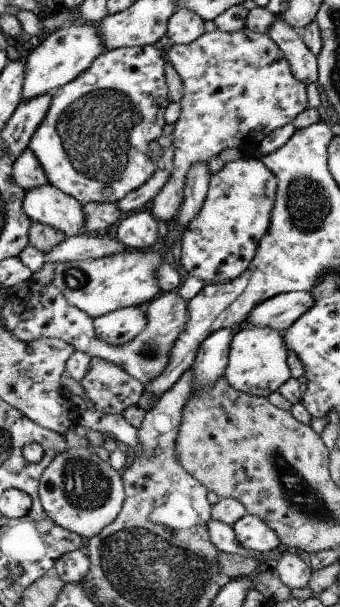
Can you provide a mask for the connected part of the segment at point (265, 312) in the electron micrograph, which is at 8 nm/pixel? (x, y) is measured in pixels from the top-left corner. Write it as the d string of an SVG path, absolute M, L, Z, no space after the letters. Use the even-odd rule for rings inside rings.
M309 292L282 293L256 305L246 321L258 328L271 328L284 333L314 304Z

